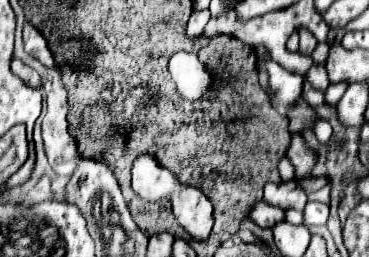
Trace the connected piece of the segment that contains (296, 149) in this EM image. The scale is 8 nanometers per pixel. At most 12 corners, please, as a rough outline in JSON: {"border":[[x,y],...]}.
{"border":[[292,136],[286,156],[304,178],[318,160],[302,136]]}

